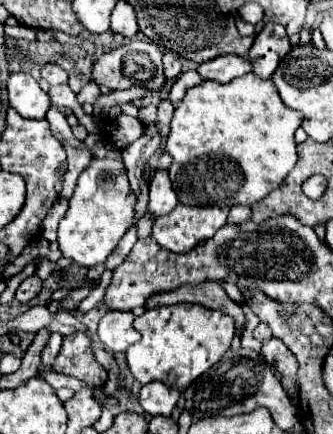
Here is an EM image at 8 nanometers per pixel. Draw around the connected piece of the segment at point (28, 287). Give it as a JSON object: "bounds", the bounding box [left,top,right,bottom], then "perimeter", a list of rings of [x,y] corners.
{"bounds":[16,275,42,303],"perimeter":[[[36,275],[34,277],[28,277],[28,279],[24,279],[20,283],[20,287],[16,291],[16,299],[20,303],[28,303],[30,299],[34,299],[40,293],[40,289],[42,289],[42,281]]]}

